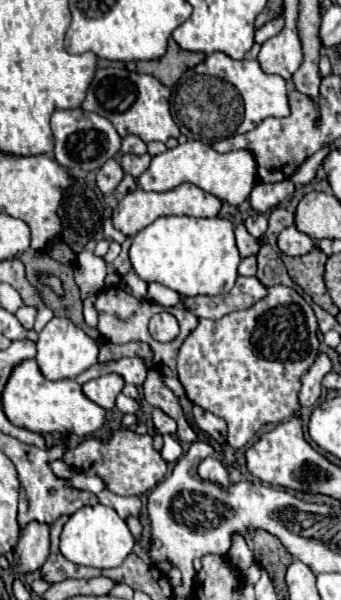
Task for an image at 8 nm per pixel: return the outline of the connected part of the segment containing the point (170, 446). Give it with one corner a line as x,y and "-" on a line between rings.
163,435
163,439
165,439
165,445
163,445
163,451
161,451
161,457
167,463
175,463
183,455
183,449
173,435

